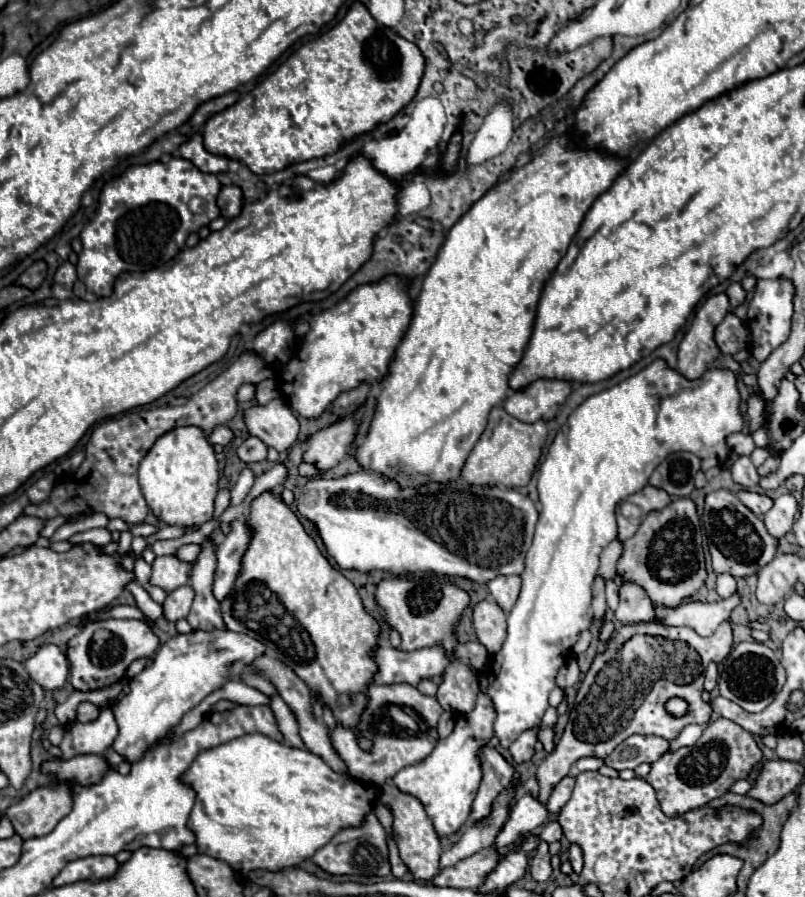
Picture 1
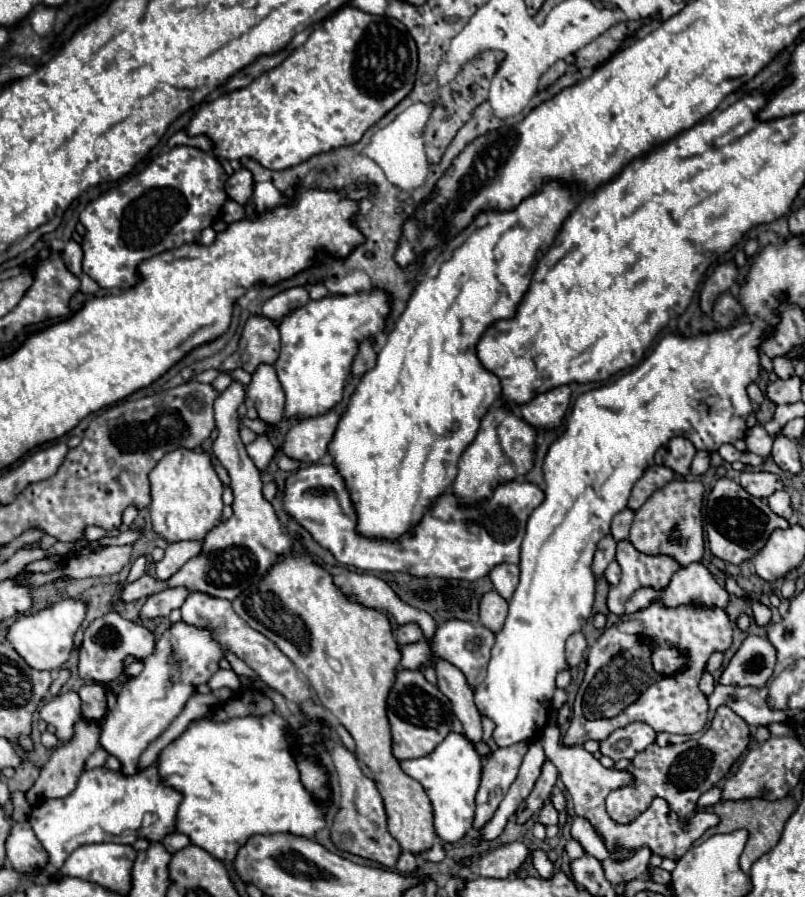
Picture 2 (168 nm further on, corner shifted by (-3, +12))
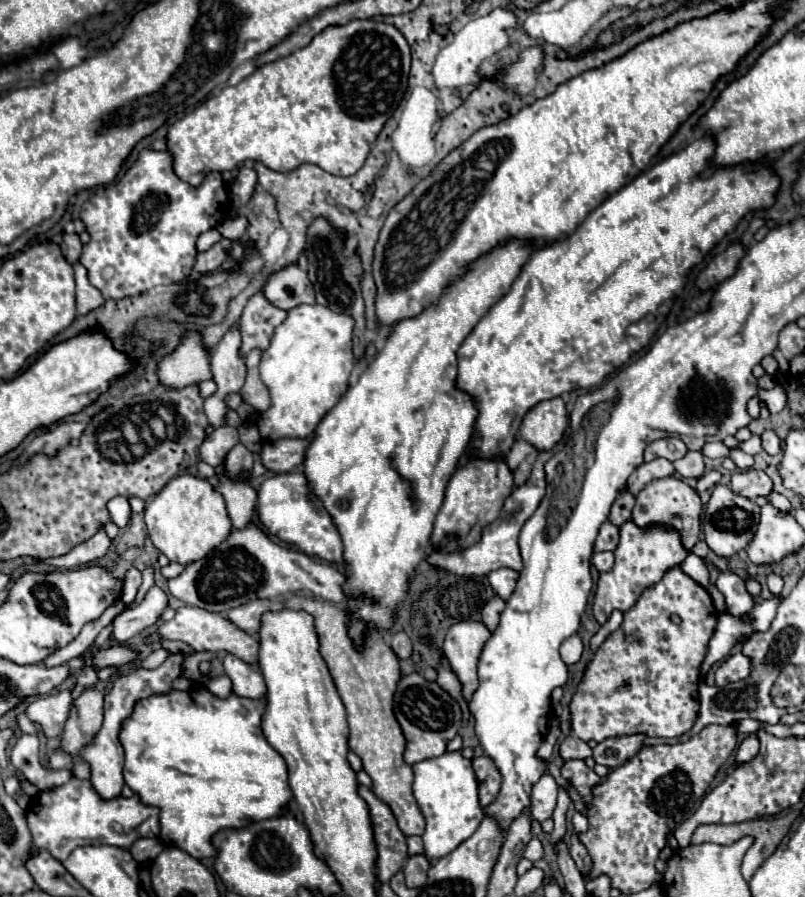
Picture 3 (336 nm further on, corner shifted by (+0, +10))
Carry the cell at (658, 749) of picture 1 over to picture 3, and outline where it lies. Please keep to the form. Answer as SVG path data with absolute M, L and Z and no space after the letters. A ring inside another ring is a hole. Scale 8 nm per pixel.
M642 733L610 737L594 747L594 761L616 769L640 753L640 749L644 747L644 739L646 735Z

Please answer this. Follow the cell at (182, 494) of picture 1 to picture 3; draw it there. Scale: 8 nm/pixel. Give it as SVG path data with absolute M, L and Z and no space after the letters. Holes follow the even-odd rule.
M180 473L170 479L164 489L146 505L144 515L148 535L156 549L170 561L182 565L202 559L206 553L218 547L232 529L222 495L206 479L190 473Z

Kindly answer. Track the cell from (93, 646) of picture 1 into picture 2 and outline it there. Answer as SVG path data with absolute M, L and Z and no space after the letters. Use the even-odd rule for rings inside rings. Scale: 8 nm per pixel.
M109 611L103 617L97 617L95 621L89 623L83 635L81 651L79 651L79 675L85 681L95 681L95 683L109 683L121 677L123 673L123 659L127 655L135 659L145 659L155 651L155 635L147 631L143 625L131 623L117 613Z

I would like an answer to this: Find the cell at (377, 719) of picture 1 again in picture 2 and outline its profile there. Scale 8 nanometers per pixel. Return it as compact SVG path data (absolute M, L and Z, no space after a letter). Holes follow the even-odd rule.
M401 669L397 673L395 685L389 693L389 705L387 705L387 715L391 723L391 733L393 733L393 755L399 761L405 759L417 759L429 755L445 735L451 733L451 703L441 695L441 691L431 685L421 671L411 671L411 669Z

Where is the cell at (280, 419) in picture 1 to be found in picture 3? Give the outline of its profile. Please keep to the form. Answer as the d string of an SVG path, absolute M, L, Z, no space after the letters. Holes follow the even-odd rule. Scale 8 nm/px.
M254 349L254 351L250 351L250 353L246 355L246 367L248 367L248 371L246 371L246 383L244 383L242 391L240 391L240 395L242 395L242 399L248 401L256 411L264 413L264 411L268 411L268 407L270 407L270 391L268 391L268 387L262 383L260 373L258 373L260 355L262 355L262 353L260 353L258 349Z

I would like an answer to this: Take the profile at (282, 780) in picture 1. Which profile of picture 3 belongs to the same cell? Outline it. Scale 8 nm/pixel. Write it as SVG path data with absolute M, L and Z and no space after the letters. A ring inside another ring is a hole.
M194 685L190 691L146 697L134 707L134 713L126 719L120 733L126 751L124 779L144 803L160 807L160 839L166 845L176 845L196 859L216 857L216 847L212 845L214 833L222 829L242 829L254 821L284 815L292 799L288 769L284 759L262 735L264 711L264 699L250 701L234 693L228 699L218 699L202 685Z

